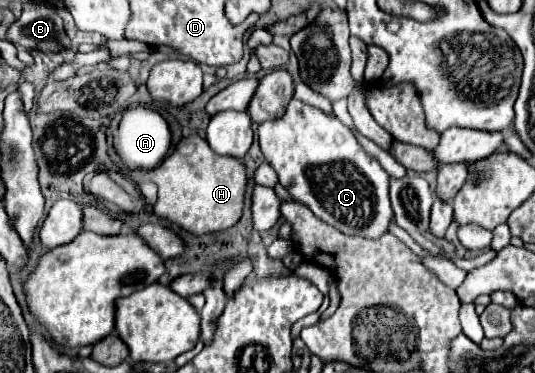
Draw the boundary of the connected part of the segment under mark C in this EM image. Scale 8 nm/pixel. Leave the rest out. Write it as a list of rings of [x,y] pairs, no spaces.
[[[293,98],[281,118],[259,124],[259,144],[267,162],[277,172],[279,182],[297,202],[309,206],[315,216],[323,218],[345,234],[365,234],[367,238],[379,238],[379,234],[387,232],[389,220],[393,216],[389,202],[389,174],[379,166],[375,158],[369,158],[363,152],[353,132],[343,126],[335,114],[327,114]]]

